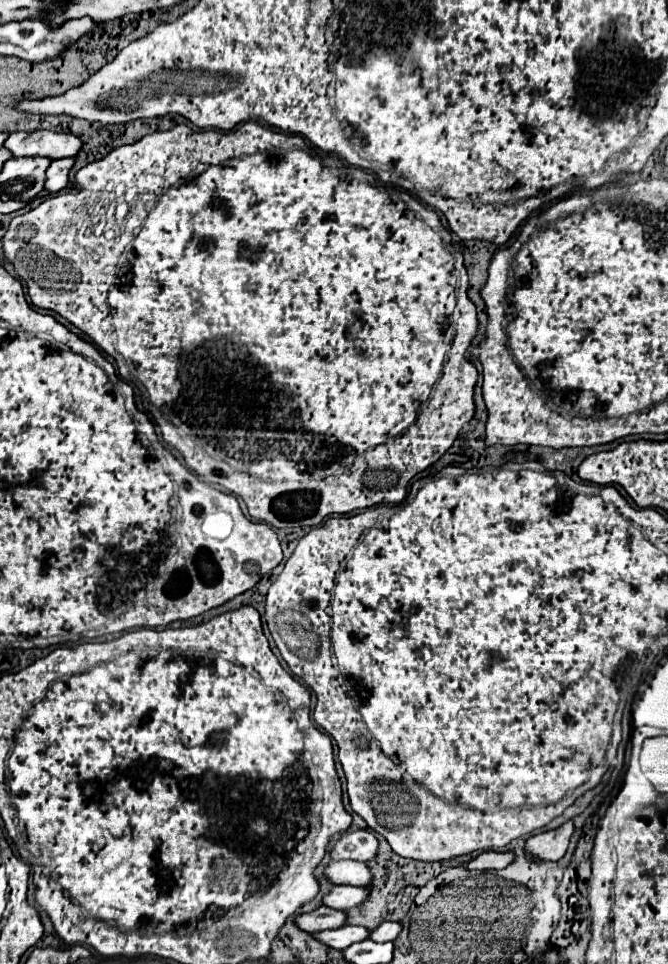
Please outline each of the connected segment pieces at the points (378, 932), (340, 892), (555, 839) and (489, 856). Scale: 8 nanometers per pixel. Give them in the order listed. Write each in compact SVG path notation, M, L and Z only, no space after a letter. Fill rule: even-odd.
M381 921L375 929L371 929L371 941L379 941L379 943L385 943L385 941L393 941L401 931L401 923L393 923L393 921Z
M337 885L329 891L329 895L323 897L323 905L331 909L351 909L361 905L369 897L369 891L365 887L351 887L351 885Z
M567 821L553 831L543 831L539 835L533 835L525 841L525 853L527 857L539 861L559 861L567 851L571 833L573 833L573 821Z
M487 851L481 853L477 857L473 857L471 861L463 863L465 869L477 869L477 871L491 871L491 869L503 869L505 865L509 865L513 861L513 853L499 853L499 851Z

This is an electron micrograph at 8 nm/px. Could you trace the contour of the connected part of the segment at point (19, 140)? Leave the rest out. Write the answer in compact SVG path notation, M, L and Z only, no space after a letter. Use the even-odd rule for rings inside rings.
M17 131L5 141L5 147L13 157L49 157L65 159L75 157L83 141L77 135L55 133L55 131Z

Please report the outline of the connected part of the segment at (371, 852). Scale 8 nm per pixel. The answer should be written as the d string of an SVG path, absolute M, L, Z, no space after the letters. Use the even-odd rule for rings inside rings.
M347 831L339 837L329 855L331 859L353 859L365 863L377 855L377 839L371 831Z

